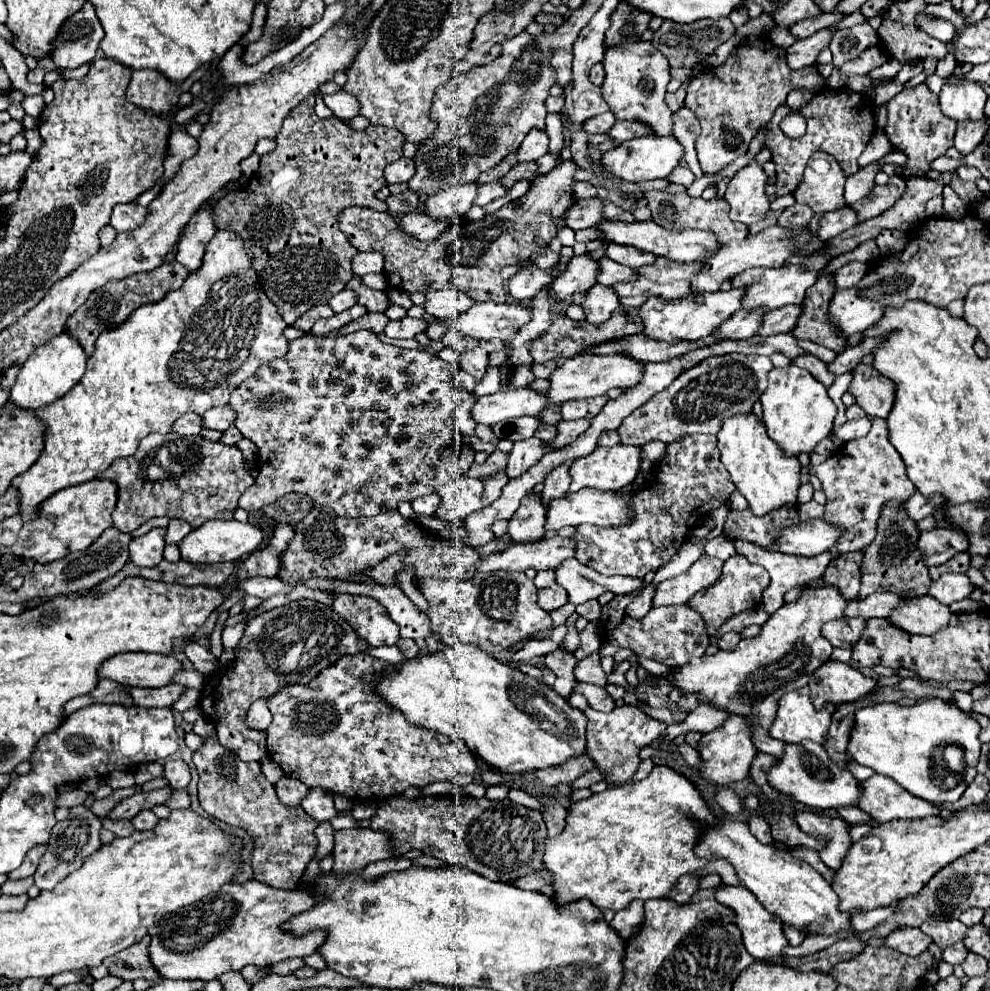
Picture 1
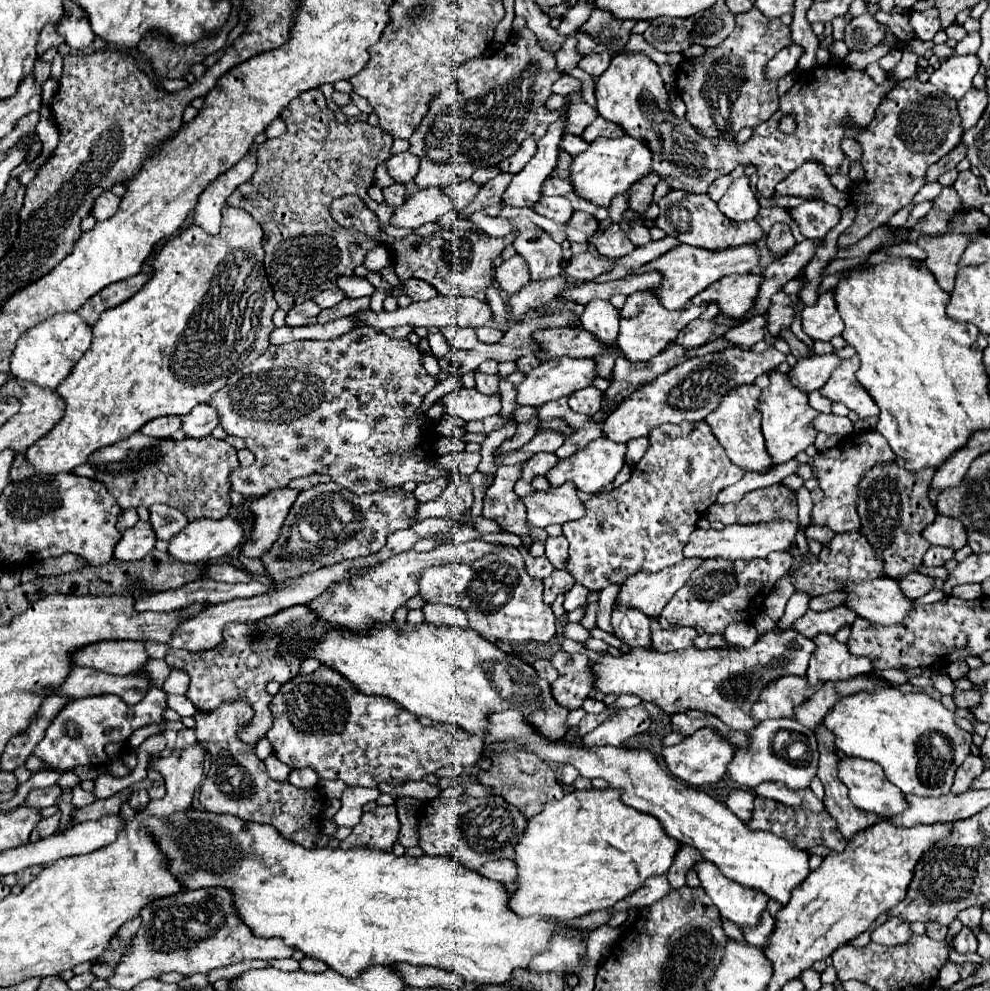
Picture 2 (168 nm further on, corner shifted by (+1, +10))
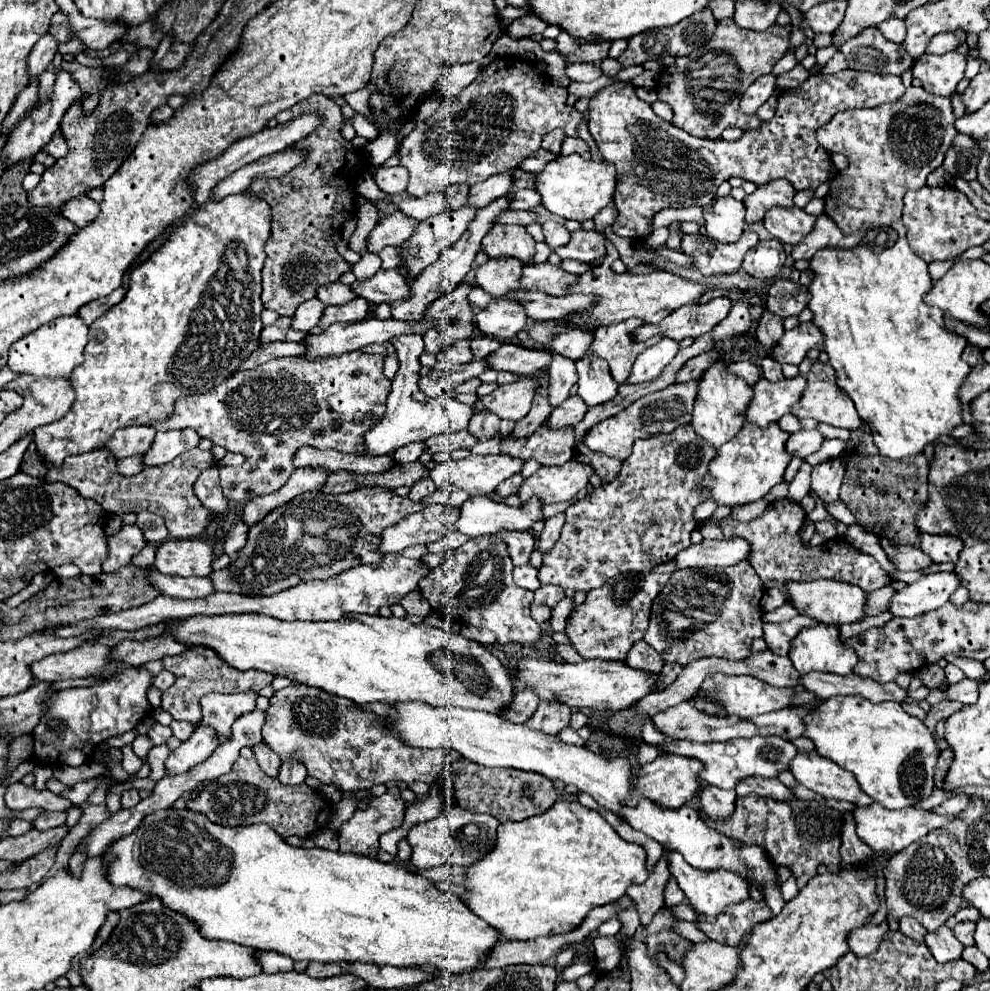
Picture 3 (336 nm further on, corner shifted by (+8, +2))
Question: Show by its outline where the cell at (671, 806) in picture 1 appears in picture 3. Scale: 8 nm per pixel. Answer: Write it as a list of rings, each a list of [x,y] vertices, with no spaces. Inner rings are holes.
[[[557,801],[551,811],[545,811],[545,815],[503,823],[497,831],[493,851],[465,869],[465,893],[459,897],[475,915],[497,929],[501,939],[531,941],[573,931],[593,907],[621,899],[629,885],[643,883],[645,879],[647,869],[643,847],[621,839],[597,811],[579,805],[577,801]]]

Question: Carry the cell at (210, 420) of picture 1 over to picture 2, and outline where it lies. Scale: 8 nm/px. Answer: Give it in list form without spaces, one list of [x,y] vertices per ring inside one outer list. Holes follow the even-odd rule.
[[[208,403],[194,407],[194,411],[182,417],[182,429],[186,431],[186,437],[206,437],[214,427],[218,427],[218,411],[214,411],[214,407]]]

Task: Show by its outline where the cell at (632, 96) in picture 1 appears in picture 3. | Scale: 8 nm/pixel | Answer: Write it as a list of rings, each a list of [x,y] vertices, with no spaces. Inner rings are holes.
[[[843,69],[835,75],[813,75],[807,77],[799,87],[781,91],[777,99],[777,109],[775,117],[763,127],[755,131],[743,133],[741,139],[737,141],[725,141],[725,139],[697,139],[685,133],[683,129],[677,129],[675,125],[663,121],[657,117],[651,109],[649,103],[637,99],[635,89],[631,83],[613,83],[599,91],[591,103],[589,103],[589,113],[587,113],[587,123],[589,123],[589,133],[595,139],[599,153],[603,161],[613,163],[617,169],[617,183],[615,183],[615,203],[619,203],[619,219],[611,225],[613,233],[619,237],[629,237],[629,239],[647,239],[653,229],[651,221],[653,215],[665,207],[691,207],[699,205],[705,207],[711,203],[711,199],[717,193],[717,187],[727,181],[729,177],[739,177],[743,181],[753,181],[755,185],[765,185],[775,179],[787,179],[797,191],[805,189],[817,189],[821,183],[829,179],[829,173],[833,169],[829,153],[817,143],[815,133],[819,127],[831,121],[831,117],[839,111],[847,109],[865,109],[865,107],[877,107],[881,103],[893,103],[905,93],[905,85],[901,77],[897,75],[875,75],[869,71],[855,71],[855,69]]]

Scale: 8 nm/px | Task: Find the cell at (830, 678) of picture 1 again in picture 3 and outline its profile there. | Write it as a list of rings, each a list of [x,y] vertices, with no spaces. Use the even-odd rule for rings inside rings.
[[[815,625],[799,631],[791,641],[789,659],[801,675],[809,671],[849,675],[859,661],[855,651],[841,641],[839,625]]]

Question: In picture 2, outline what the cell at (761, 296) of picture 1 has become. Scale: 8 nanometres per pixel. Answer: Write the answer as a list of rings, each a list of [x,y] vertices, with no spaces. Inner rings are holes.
[[[746,273],[746,275],[726,275],[726,279],[718,279],[706,287],[706,291],[698,293],[692,303],[700,305],[702,301],[718,301],[720,311],[730,317],[740,319],[754,307],[754,295],[758,295],[758,287],[762,285],[762,273]]]

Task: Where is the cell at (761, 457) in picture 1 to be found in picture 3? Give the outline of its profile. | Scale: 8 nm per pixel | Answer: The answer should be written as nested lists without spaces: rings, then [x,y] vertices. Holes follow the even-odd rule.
[[[715,361],[707,371],[703,371],[699,379],[699,391],[691,413],[691,425],[695,433],[715,447],[721,447],[725,441],[733,439],[743,427],[743,411],[747,409],[751,395],[753,389],[739,375],[727,371],[723,361]]]

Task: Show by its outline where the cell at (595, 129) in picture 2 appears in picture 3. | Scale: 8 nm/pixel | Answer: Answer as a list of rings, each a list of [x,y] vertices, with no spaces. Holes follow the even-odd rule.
[[[565,137],[561,143],[561,155],[571,155],[571,153],[577,153],[583,159],[589,159],[589,149],[587,149],[587,143],[583,139]]]

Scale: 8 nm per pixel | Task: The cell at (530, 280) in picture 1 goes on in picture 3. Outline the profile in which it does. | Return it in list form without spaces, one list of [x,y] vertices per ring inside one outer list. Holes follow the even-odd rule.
[[[489,259],[475,269],[475,283],[491,297],[499,299],[511,289],[521,289],[521,267],[523,263],[519,263],[519,259]]]

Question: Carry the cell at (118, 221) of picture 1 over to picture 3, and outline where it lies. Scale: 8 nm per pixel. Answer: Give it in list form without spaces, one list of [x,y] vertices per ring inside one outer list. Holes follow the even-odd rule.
[[[81,195],[79,199],[69,199],[67,203],[63,203],[61,215],[77,227],[85,227],[99,215],[99,205],[87,195]]]

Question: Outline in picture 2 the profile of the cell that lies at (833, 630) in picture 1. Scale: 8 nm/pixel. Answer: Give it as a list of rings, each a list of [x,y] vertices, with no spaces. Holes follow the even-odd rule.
[[[834,607],[834,609],[828,609],[828,611],[812,611],[808,609],[800,619],[796,619],[792,623],[792,627],[802,633],[804,637],[810,637],[814,639],[814,635],[818,633],[828,633],[828,635],[836,635],[838,629],[846,627],[846,625],[852,625],[854,619],[858,615],[854,615],[854,611],[850,611],[848,607]]]

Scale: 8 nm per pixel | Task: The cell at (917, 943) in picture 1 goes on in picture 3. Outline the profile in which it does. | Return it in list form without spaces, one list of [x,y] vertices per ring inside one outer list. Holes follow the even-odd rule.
[[[883,921],[881,925],[871,925],[871,923],[865,923],[863,927],[857,927],[855,931],[849,933],[847,937],[847,945],[851,949],[851,953],[863,957],[863,955],[869,955],[877,949],[877,945],[881,943],[883,935],[887,933],[887,923]]]

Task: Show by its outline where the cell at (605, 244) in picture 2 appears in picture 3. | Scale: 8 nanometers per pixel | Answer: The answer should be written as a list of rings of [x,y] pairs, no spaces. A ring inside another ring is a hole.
[[[573,231],[571,241],[555,249],[555,253],[561,259],[575,259],[575,261],[591,263],[595,259],[605,257],[605,237],[595,231]]]

